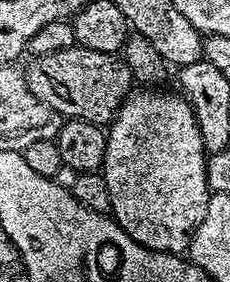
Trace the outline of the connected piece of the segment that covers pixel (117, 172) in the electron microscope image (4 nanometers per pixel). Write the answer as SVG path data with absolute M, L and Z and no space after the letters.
M139 88L127 95L118 115L109 123L101 173L105 188L109 188L111 214L116 224L146 250L182 255L190 251L193 236L201 220L205 220L205 208L209 208L212 193L207 187L209 155L203 149L197 116L182 93L174 93L170 94L167 88Z

